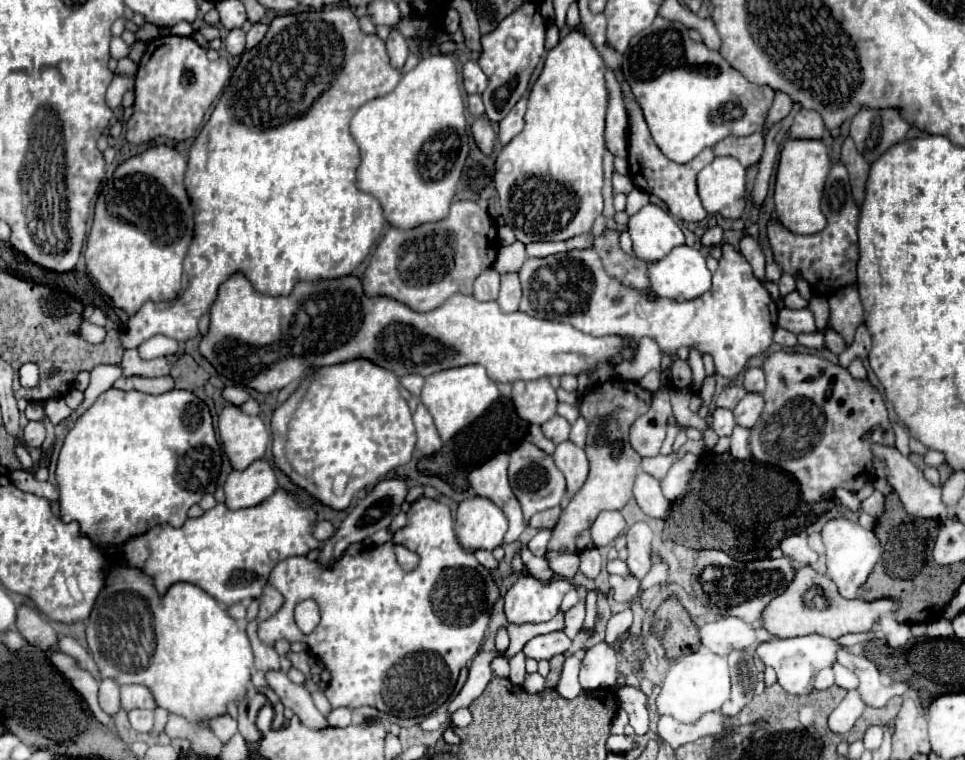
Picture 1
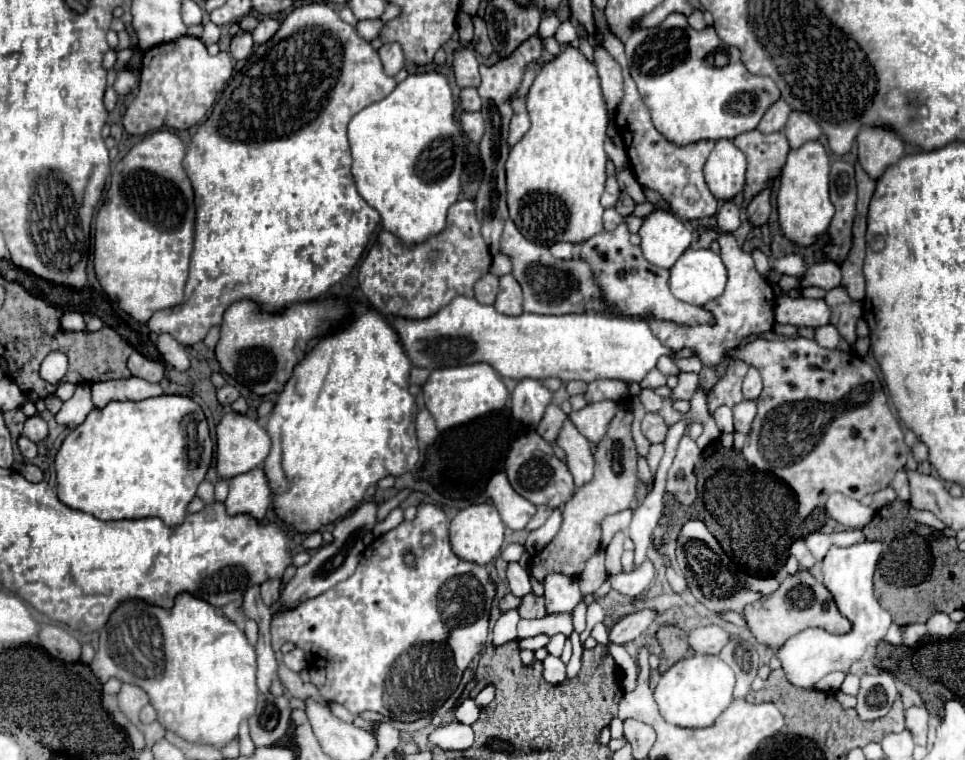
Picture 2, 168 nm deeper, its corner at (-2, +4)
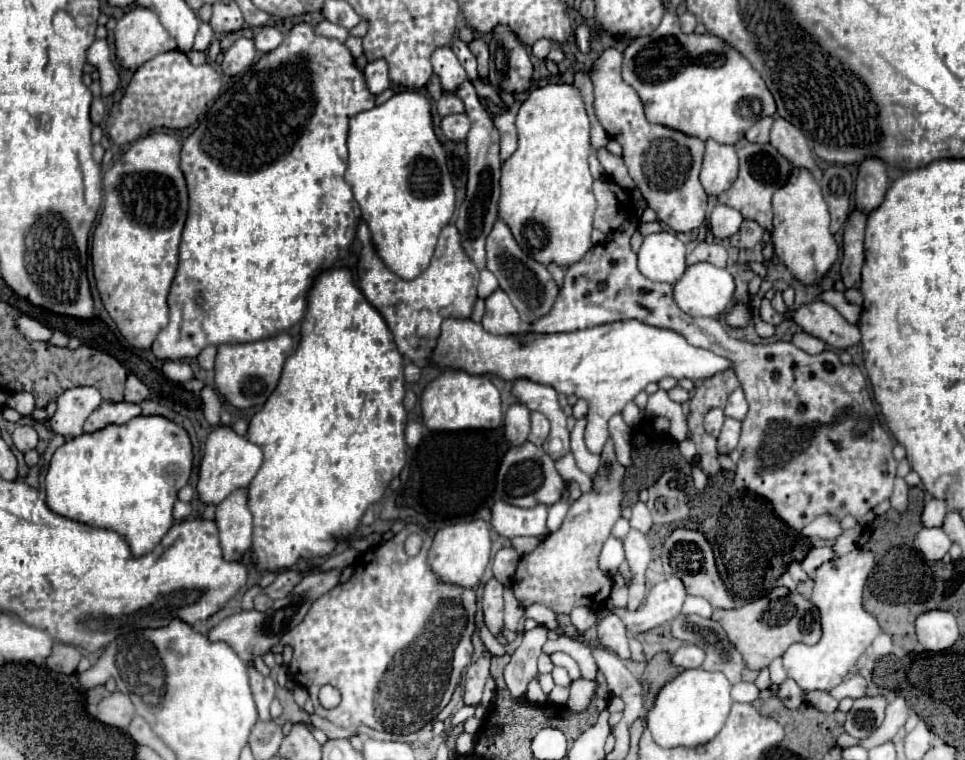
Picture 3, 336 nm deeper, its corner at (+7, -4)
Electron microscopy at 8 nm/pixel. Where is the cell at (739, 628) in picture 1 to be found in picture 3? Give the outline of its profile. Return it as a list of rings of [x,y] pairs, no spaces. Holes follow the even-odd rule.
[[[681,645],[671,661],[683,669],[693,669],[693,667],[701,667],[705,661],[705,653],[701,653],[701,649],[697,649],[697,645]]]

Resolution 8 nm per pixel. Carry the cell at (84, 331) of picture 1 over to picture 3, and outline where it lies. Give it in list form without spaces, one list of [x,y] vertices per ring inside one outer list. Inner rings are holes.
[[[21,315],[17,319],[17,325],[19,325],[19,331],[31,341],[49,341],[53,335],[51,327],[47,327],[45,323],[41,323],[37,319],[31,319],[27,315]]]

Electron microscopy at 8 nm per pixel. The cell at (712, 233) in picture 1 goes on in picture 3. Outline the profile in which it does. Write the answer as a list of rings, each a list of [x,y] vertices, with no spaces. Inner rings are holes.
[[[719,203],[711,213],[711,231],[717,239],[727,239],[739,231],[743,217],[737,209]]]

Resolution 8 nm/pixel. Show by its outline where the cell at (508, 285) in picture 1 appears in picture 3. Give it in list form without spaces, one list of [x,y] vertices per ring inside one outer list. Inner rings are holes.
[[[497,289],[487,299],[487,309],[483,315],[483,327],[495,335],[513,335],[523,331],[523,323],[517,315],[517,309],[509,301],[503,289]]]

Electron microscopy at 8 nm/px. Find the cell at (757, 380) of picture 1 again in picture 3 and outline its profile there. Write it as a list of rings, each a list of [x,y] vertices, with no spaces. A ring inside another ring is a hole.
[[[735,389],[727,401],[727,407],[723,409],[727,417],[733,417],[733,419],[743,419],[747,415],[747,399],[743,395],[743,389]]]

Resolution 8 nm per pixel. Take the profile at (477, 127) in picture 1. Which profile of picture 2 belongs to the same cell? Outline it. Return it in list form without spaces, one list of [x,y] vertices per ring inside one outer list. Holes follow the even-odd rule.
[[[462,113],[460,125],[462,125],[464,133],[466,133],[474,143],[480,143],[480,139],[482,139],[482,135],[484,135],[484,119],[482,119],[482,113]]]

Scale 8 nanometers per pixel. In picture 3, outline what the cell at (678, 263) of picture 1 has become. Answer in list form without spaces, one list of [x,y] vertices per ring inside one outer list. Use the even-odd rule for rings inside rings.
[[[711,263],[689,265],[683,277],[673,283],[673,299],[677,301],[677,305],[681,305],[681,309],[685,309],[685,313],[693,317],[699,317],[699,315],[719,317],[733,305],[733,291],[735,291],[735,283],[733,283],[733,277],[727,273],[727,269],[719,269]]]

